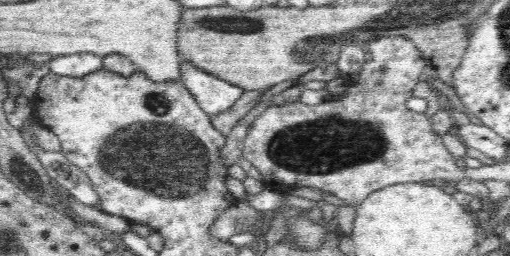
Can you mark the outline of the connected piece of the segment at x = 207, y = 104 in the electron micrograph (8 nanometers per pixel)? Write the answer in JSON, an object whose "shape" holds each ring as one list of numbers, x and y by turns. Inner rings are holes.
{"shape":[[180,58,180,82,192,93,194,100,209,115,229,109,246,90,217,76,183,62]]}

